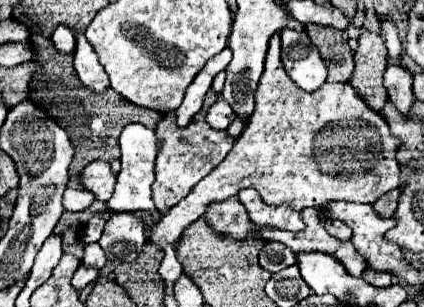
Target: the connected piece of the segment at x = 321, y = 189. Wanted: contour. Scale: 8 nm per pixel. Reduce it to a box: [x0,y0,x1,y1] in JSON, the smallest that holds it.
[148,34,402,250]

